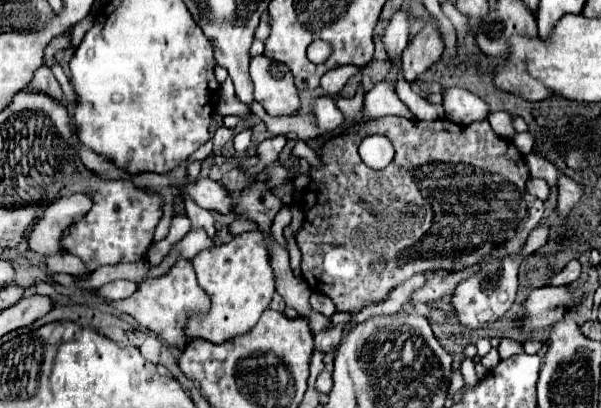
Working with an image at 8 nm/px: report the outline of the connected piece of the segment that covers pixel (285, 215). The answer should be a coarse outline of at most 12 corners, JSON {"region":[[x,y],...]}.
{"region":[[289,205],[274,218],[271,227],[275,240],[287,250],[283,230],[292,218]]}

